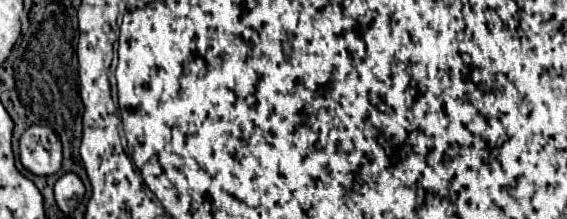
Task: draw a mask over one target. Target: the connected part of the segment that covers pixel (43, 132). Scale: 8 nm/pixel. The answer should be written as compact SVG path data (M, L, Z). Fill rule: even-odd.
M30 126L20 138L20 162L38 176L56 174L62 164L62 144L48 126Z

